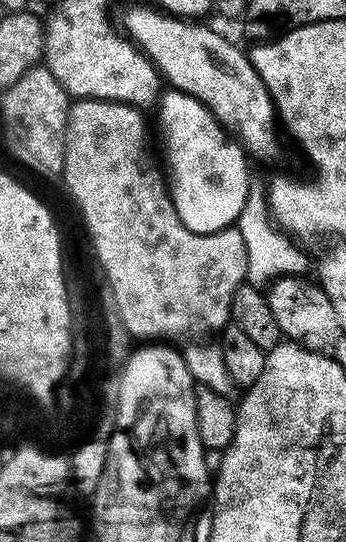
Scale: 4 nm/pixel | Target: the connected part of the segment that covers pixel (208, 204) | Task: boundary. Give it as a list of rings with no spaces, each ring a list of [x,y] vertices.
[[[166,91],[161,94],[158,109],[158,121],[162,124],[162,137],[166,140],[166,161],[170,164],[170,173],[168,169],[168,181],[170,197],[174,201],[176,207],[176,215],[180,219],[180,223],[184,223],[184,227],[188,227],[188,231],[196,231],[197,233],[215,233],[221,229],[229,229],[237,222],[238,216],[244,208],[246,196],[249,195],[252,178],[250,178],[250,169],[246,166],[248,154],[241,144],[230,133],[219,124],[217,118],[209,113],[203,105],[194,97],[189,97],[187,93],[179,93],[177,91]]]

